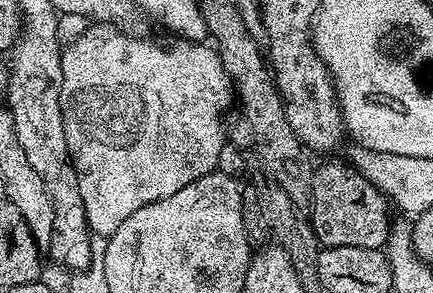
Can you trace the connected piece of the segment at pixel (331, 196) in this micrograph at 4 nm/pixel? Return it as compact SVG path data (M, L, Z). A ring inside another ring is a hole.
M327 162L324 166L315 166L310 210L309 221L320 247L348 246L378 250L386 247L393 221L387 198L350 164L342 166L339 162Z

